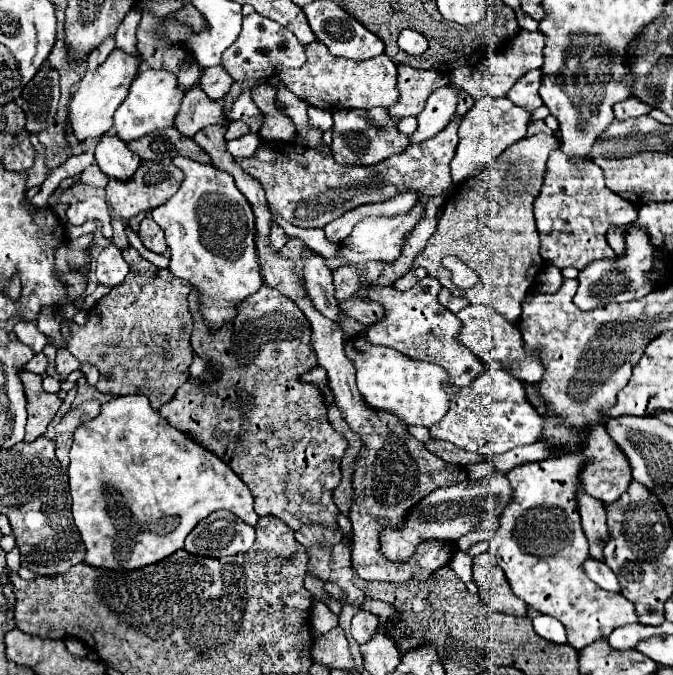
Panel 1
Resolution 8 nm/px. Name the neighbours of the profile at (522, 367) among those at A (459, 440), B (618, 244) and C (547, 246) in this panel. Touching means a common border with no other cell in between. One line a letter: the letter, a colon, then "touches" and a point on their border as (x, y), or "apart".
A: touches (506, 372)
B: apart
C: apart

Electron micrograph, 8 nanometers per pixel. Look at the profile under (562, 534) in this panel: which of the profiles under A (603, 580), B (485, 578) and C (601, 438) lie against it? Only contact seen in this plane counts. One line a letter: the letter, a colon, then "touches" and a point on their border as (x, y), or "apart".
A: touches (594, 581)
B: touches (507, 579)
C: touches (583, 468)

